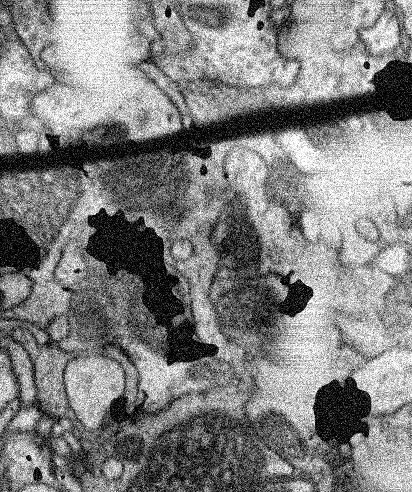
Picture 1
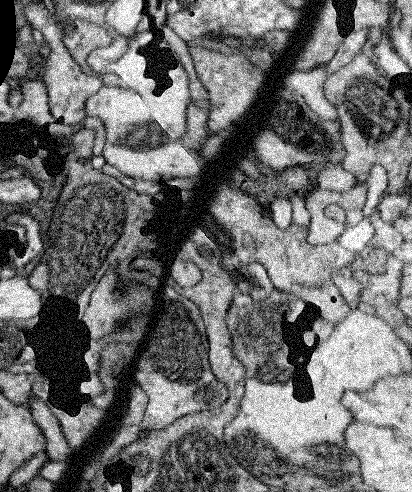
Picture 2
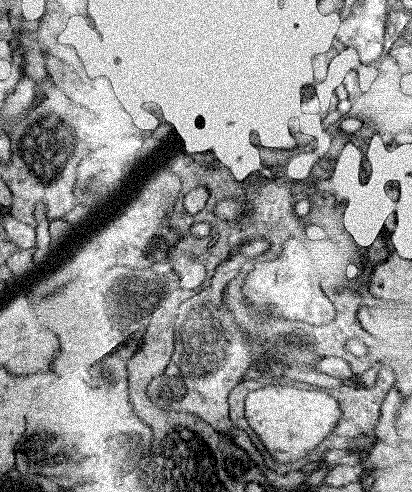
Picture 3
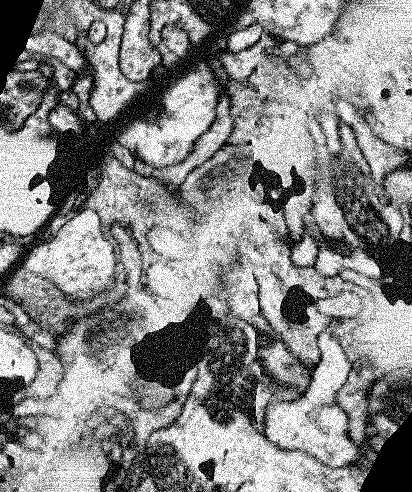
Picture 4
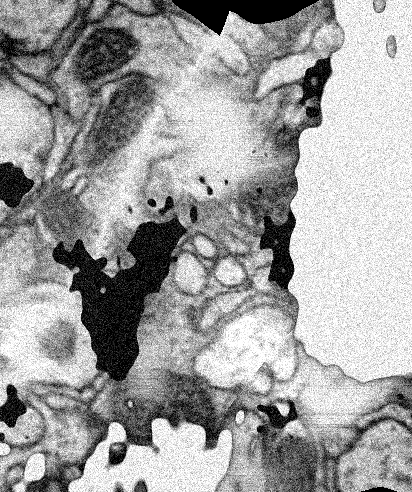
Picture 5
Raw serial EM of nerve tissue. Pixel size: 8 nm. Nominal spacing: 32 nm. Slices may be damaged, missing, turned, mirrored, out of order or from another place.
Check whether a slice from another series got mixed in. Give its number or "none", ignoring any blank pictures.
none

